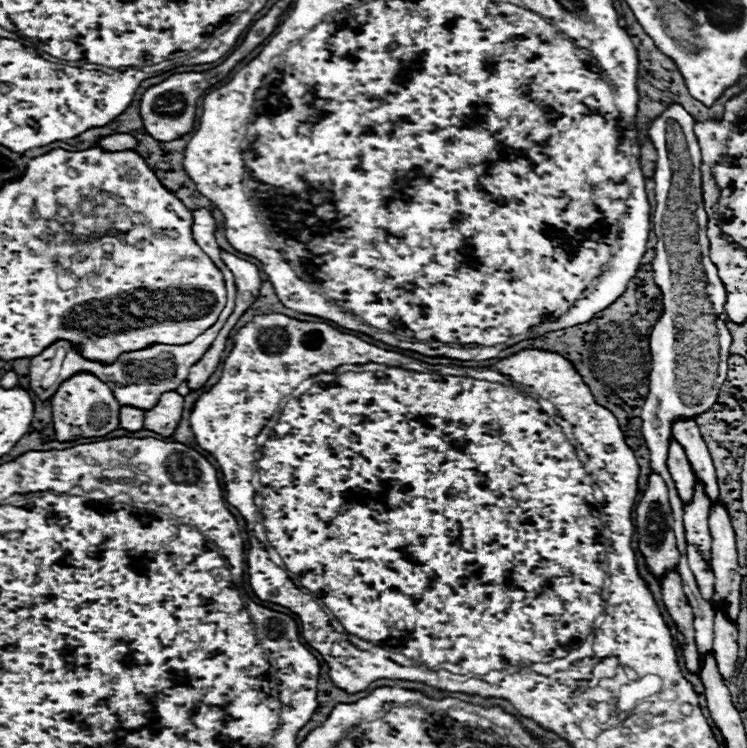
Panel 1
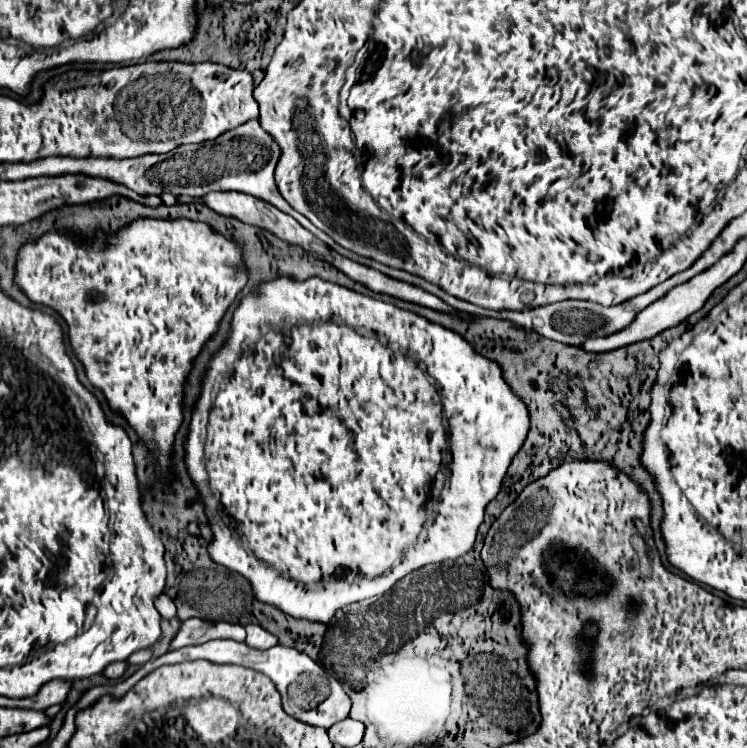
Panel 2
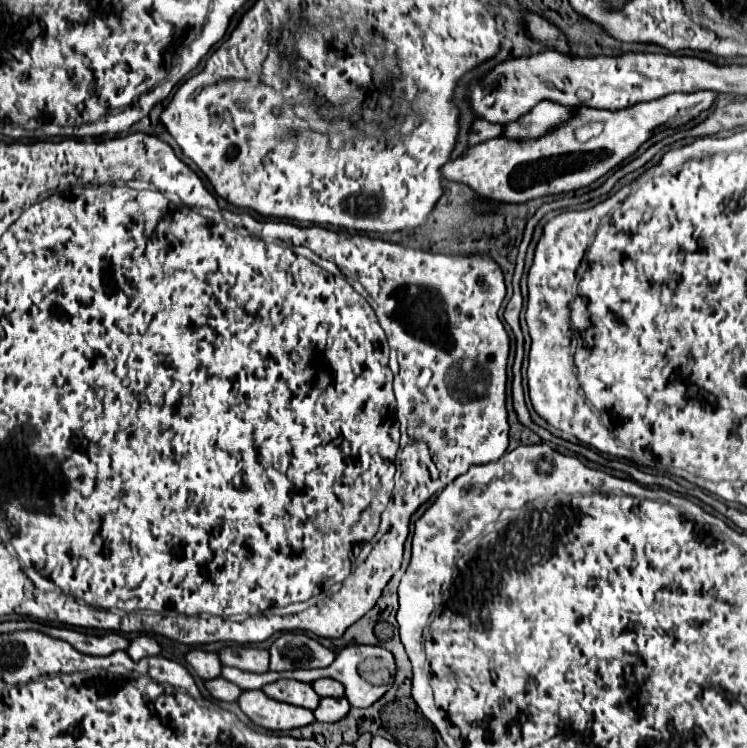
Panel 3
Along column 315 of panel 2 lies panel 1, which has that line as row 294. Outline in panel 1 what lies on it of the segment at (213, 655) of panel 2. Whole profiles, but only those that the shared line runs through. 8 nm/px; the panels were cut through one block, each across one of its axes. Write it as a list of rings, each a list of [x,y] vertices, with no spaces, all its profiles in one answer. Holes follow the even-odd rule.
[[[670,104],[648,128],[648,138],[656,148],[656,210],[652,216],[652,228],[658,236],[656,256],[652,260],[652,274],[656,286],[662,290],[662,316],[650,332],[650,392],[642,406],[642,436],[650,450],[650,468],[660,472],[668,486],[670,506],[674,514],[674,534],[680,550],[678,572],[684,578],[684,592],[694,610],[694,630],[700,658],[712,650],[714,640],[714,610],[710,600],[704,600],[696,578],[686,560],[686,538],[682,526],[682,500],[678,498],[674,480],[670,478],[666,458],[668,444],[672,438],[672,422],[682,416],[684,400],[680,392],[690,386],[692,392],[692,418],[698,412],[708,410],[726,380],[728,356],[730,356],[730,332],[726,328],[726,290],[718,278],[718,270],[708,256],[708,236],[706,224],[708,216],[704,212],[702,184],[700,184],[700,146],[694,136],[694,118],[684,110],[682,104]],[[676,198],[680,202],[676,202]],[[684,370],[684,376],[678,374]]]

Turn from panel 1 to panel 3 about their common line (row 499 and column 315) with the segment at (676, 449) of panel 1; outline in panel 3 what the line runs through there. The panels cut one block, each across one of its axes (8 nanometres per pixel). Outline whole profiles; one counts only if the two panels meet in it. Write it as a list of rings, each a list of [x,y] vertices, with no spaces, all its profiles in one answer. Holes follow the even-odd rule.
[[[318,678],[318,680],[312,682],[312,688],[320,698],[324,698],[324,696],[334,696],[334,698],[344,696],[344,690],[342,690],[344,686],[340,682],[332,680],[332,678]]]

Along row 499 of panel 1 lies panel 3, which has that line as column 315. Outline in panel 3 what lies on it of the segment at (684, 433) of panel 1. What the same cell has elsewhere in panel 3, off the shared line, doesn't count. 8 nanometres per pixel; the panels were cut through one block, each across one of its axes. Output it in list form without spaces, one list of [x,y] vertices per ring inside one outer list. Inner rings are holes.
[[[322,698],[318,708],[314,710],[314,716],[318,722],[334,722],[340,720],[344,714],[348,714],[350,704],[344,698]]]

